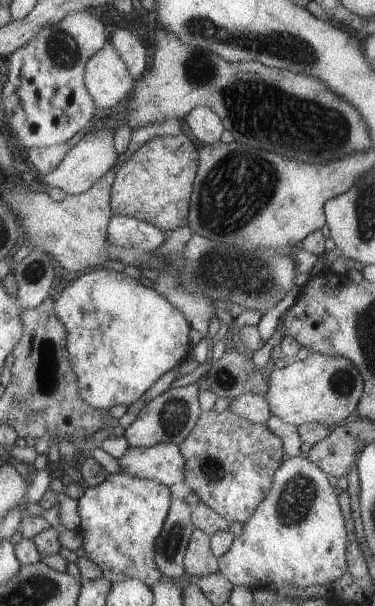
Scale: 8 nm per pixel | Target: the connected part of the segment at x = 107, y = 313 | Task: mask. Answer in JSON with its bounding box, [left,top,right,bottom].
[55,269,190,409]

